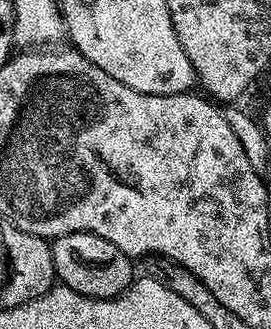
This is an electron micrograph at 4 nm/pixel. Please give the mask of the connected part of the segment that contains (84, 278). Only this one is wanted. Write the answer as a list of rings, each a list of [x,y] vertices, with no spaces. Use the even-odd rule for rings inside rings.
[[[89,231],[54,238],[51,241],[51,254],[58,284],[98,301],[108,301],[121,295],[137,277],[131,266],[134,265],[132,258],[127,257],[121,247],[113,247],[109,239],[101,239],[101,235],[93,235]]]

